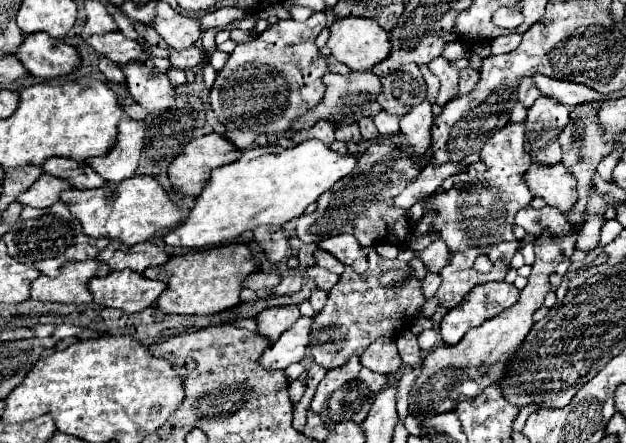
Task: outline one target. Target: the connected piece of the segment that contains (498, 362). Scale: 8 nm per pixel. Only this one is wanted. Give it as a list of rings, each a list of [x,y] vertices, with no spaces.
[[[547,232],[545,236],[539,236],[533,242],[535,244],[533,272],[529,276],[529,284],[521,290],[517,304],[505,308],[505,312],[497,314],[493,320],[487,320],[485,324],[481,324],[481,328],[473,328],[473,332],[467,332],[461,344],[455,344],[453,348],[449,346],[435,348],[423,358],[421,372],[409,392],[409,414],[413,414],[417,420],[425,420],[435,414],[451,412],[459,402],[479,396],[481,390],[501,380],[501,372],[505,372],[505,360],[513,356],[513,348],[517,348],[519,340],[525,338],[525,334],[529,334],[529,328],[533,326],[533,312],[543,306],[543,300],[551,290],[549,276],[555,272],[555,266],[559,262],[571,258],[575,250],[575,238],[577,238],[575,232],[563,238],[549,236]]]

